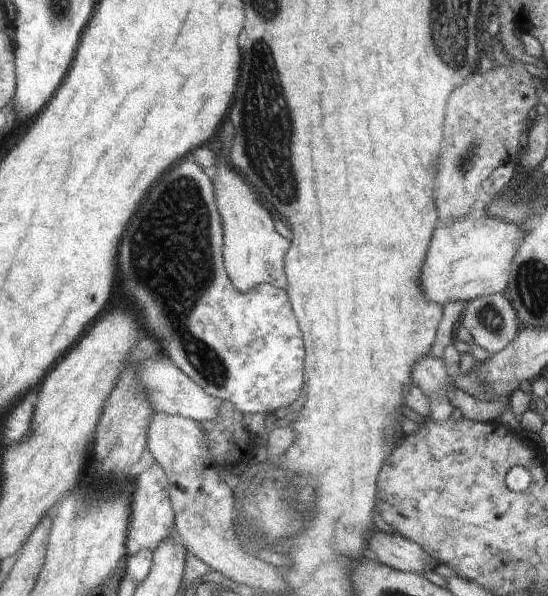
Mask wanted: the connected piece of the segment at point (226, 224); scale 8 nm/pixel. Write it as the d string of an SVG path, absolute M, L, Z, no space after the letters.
M219 160L216 167L215 178L217 182L213 183L215 191L215 200L223 225L223 248L224 251L224 266L227 268L228 277L232 279L233 286L236 286L238 291L246 291L255 288L257 285L269 283L281 289L287 288L286 274L283 272L283 258L289 250L291 242L281 238L275 228L273 228L273 218L271 214L257 202L255 192L251 190L251 186L247 186L247 182L235 174L233 170L229 170L229 164Z

